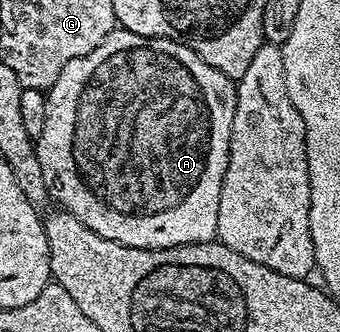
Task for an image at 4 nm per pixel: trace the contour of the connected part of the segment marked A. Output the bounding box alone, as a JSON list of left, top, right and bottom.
[35,29,236,249]

